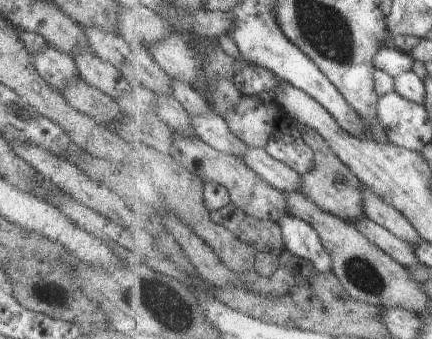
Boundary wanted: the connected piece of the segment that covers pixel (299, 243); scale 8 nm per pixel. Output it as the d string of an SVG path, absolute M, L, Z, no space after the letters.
M289 215L280 221L288 250L297 256L313 261L319 272L334 272L333 255L325 246L321 233L306 220Z

